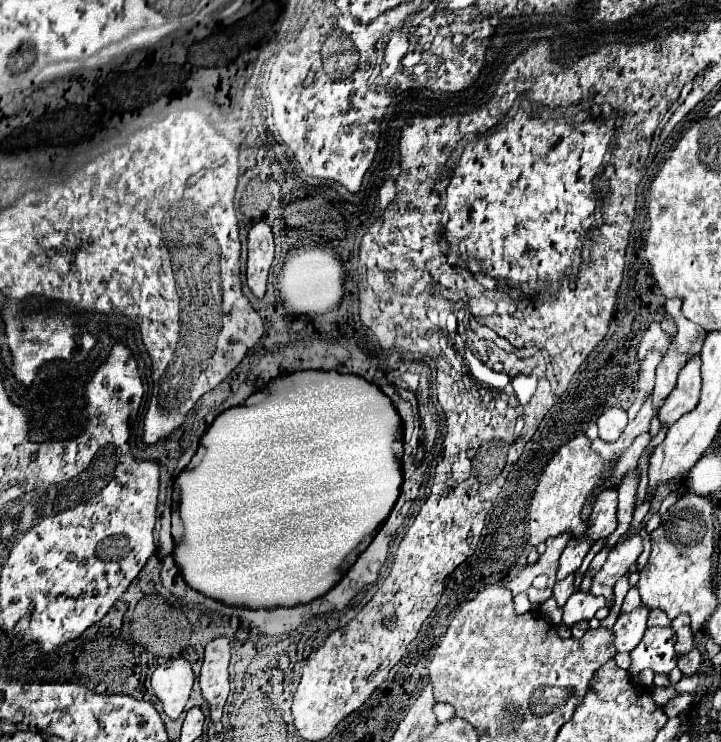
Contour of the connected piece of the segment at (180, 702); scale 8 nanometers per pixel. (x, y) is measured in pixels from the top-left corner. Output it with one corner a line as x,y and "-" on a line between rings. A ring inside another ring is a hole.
173,660
157,666
151,676
151,686
155,696
163,702
165,714
173,720
179,718
193,686
191,664
187,660

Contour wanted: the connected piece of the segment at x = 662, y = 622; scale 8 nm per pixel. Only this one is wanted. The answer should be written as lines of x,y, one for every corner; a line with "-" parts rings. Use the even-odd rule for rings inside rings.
651,608
651,612
649,612
649,620
647,620
647,626
671,626
671,620
667,618
667,614
665,614
663,610

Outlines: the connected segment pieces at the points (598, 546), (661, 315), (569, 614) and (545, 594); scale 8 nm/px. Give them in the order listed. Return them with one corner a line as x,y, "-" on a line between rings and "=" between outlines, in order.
607,538
601,539
592,546
591,550
585,556
581,566
579,567
575,574
577,573
580,573
582,575
585,574
594,556
604,547
606,540
=
659,308
659,310
655,312
655,316
653,316
653,322
649,324
649,330
647,330
649,334
643,336
643,340
641,340
639,348
637,348
637,358
639,358
639,362
643,362
643,358
647,356
649,350
657,350
657,352
661,352
661,354
667,354
667,350
669,350
669,346
671,346
671,342
673,342
673,336
665,334
665,330
661,328
661,322
663,322
663,320
665,320
665,310
=
577,590
575,594
569,596
567,604
563,606
563,624
573,626
581,620
591,620
595,616
595,612
599,608
607,606
605,598
601,596
593,596
593,594
585,594
581,590
=
532,585
527,589
526,594
532,604
540,605
552,597
552,590
549,588
536,589

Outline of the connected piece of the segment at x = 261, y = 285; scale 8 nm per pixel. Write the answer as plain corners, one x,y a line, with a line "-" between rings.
257,222
249,230
249,258
247,258
247,286
257,296
265,296
267,274
273,262
273,234
265,222

